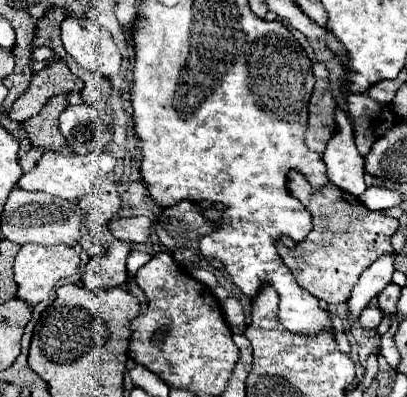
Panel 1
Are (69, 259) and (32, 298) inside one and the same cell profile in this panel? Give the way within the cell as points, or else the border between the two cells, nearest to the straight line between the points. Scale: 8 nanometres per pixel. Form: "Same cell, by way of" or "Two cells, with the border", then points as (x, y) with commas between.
Same cell, by way of (33, 297)

